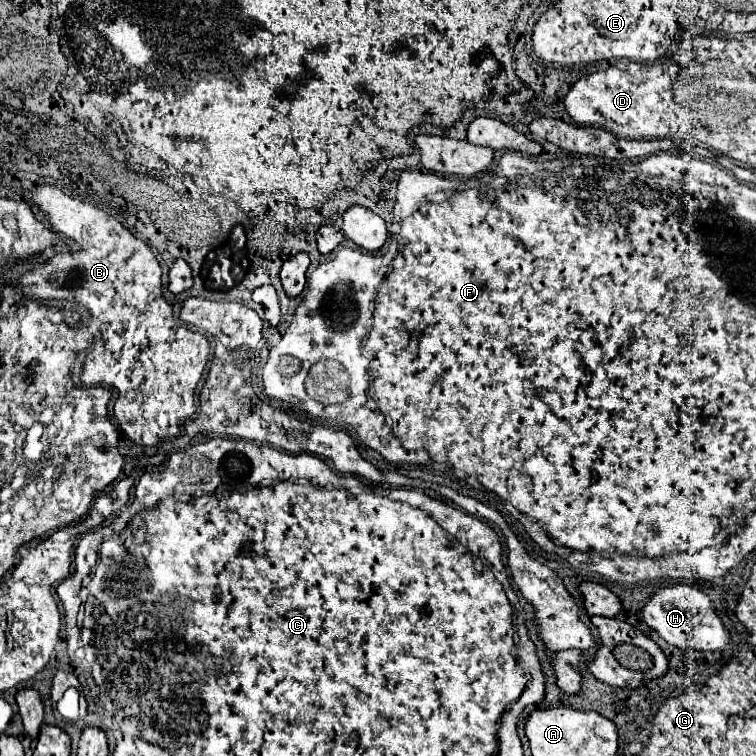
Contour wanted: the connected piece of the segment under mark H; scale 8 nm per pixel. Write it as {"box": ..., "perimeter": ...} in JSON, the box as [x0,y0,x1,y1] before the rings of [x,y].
{"box":[641,583,729,651],"perimeter":[[[687,583],[657,589],[641,607],[641,619],[669,645],[679,649],[691,647],[699,651],[717,651],[729,643],[729,631],[723,629],[723,623],[717,617],[711,599]]]}

